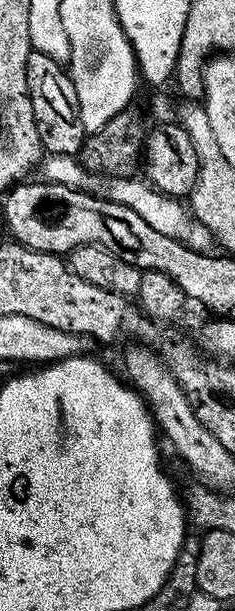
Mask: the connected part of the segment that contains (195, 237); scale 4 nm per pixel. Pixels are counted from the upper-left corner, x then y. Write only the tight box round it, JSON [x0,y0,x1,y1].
[42,155,214,253]

